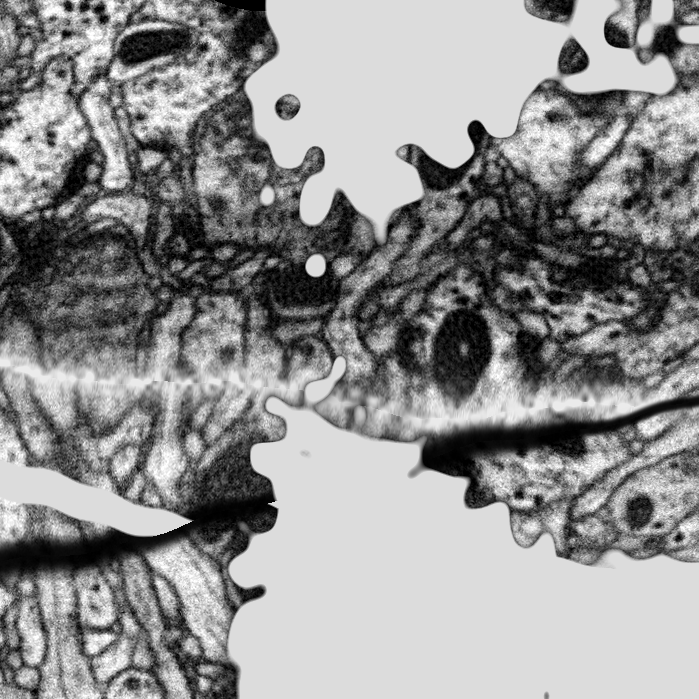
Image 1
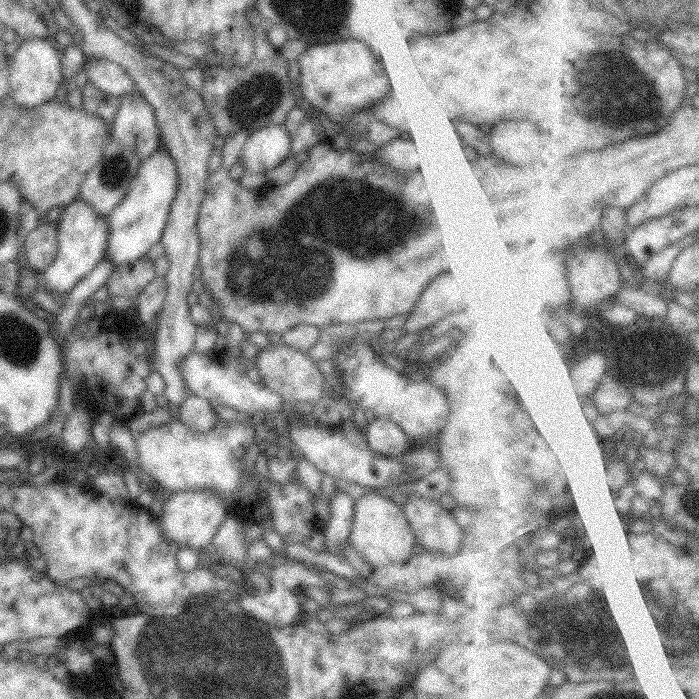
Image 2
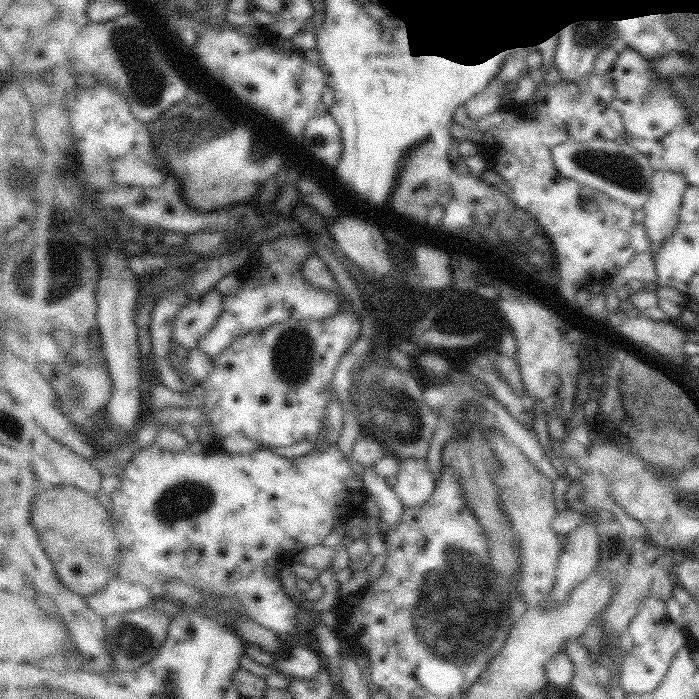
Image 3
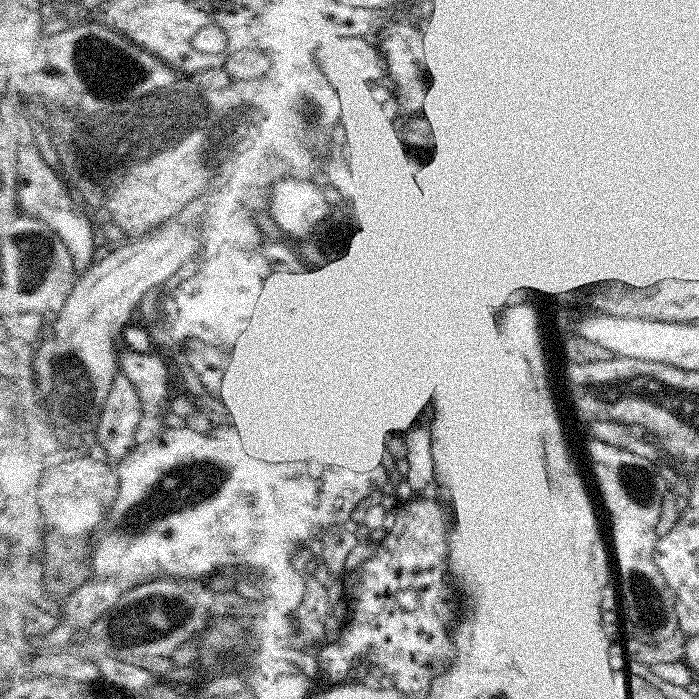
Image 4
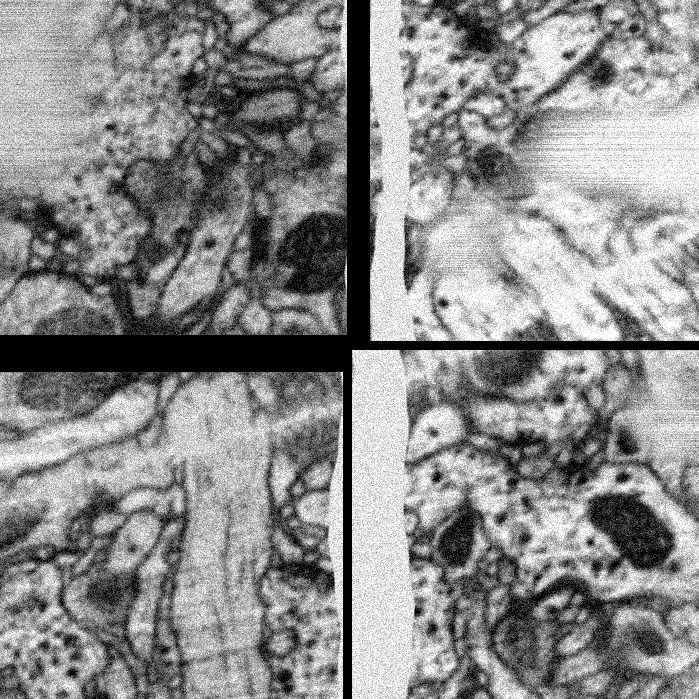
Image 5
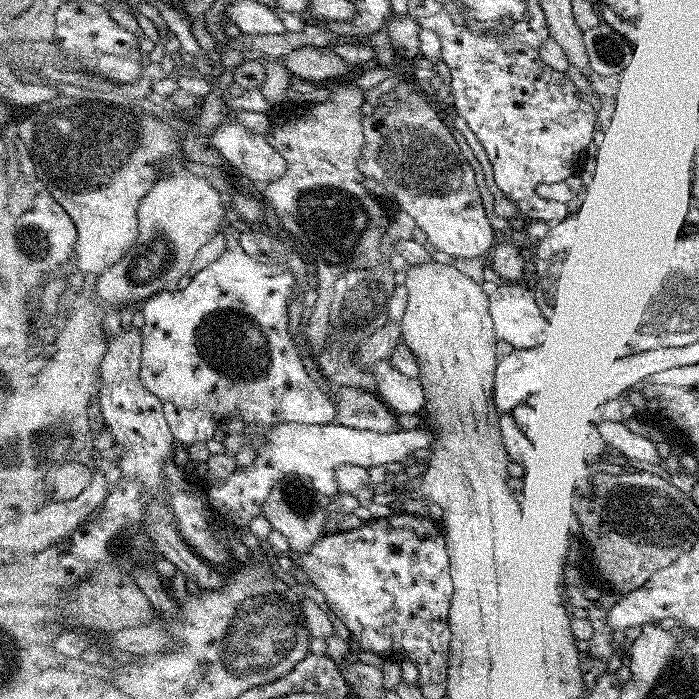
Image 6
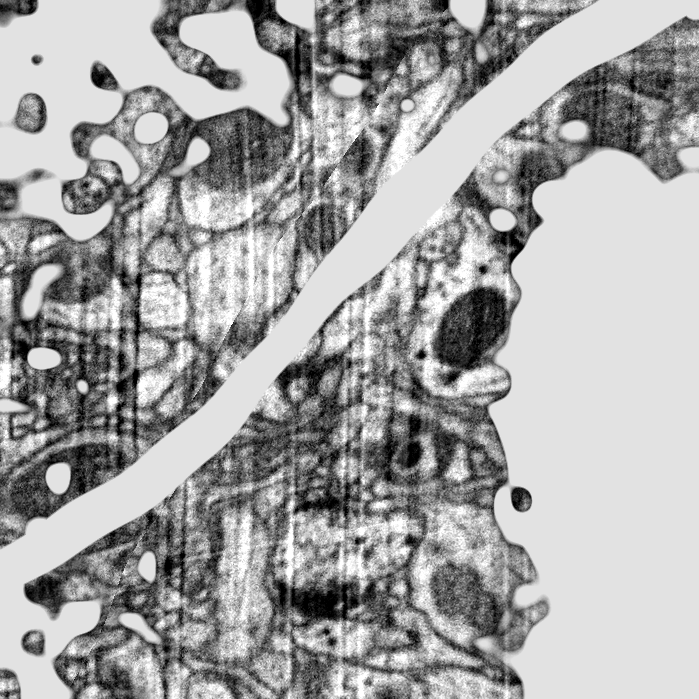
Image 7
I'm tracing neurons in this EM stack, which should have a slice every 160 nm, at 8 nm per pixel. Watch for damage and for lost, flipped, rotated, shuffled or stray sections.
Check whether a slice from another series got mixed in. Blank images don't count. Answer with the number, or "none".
2

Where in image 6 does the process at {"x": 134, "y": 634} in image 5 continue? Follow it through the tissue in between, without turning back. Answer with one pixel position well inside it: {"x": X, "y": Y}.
{"x": 518, "y": 448}

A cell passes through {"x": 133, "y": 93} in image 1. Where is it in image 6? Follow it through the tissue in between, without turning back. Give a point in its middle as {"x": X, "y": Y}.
{"x": 532, "y": 130}

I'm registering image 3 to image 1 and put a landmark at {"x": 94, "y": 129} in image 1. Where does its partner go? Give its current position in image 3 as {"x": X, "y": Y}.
{"x": 660, "y": 258}

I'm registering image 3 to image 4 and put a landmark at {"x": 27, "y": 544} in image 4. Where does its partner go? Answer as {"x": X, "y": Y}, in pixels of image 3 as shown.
{"x": 21, "y": 559}

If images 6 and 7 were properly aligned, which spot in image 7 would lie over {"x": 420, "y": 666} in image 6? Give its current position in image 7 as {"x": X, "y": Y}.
{"x": 311, "y": 630}

